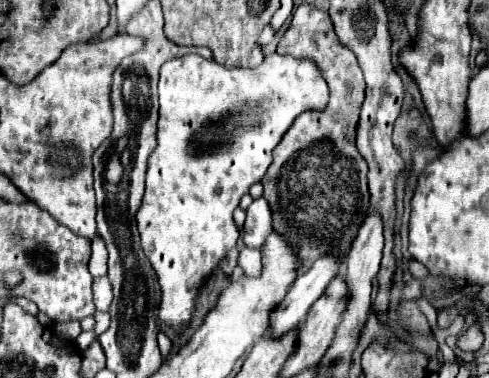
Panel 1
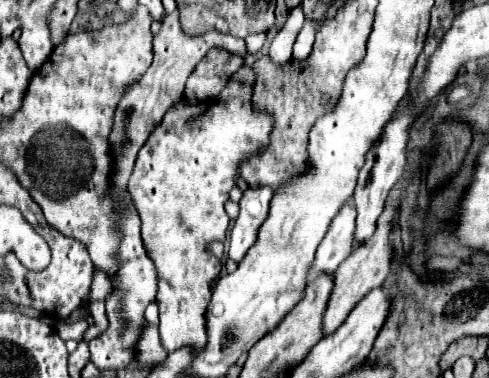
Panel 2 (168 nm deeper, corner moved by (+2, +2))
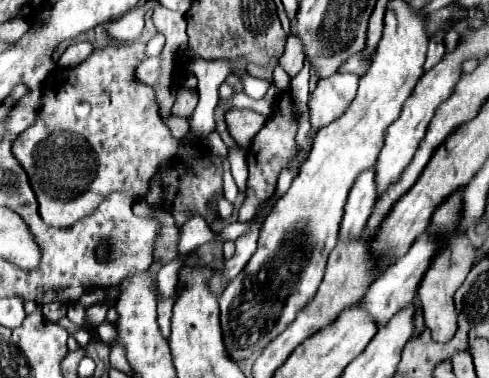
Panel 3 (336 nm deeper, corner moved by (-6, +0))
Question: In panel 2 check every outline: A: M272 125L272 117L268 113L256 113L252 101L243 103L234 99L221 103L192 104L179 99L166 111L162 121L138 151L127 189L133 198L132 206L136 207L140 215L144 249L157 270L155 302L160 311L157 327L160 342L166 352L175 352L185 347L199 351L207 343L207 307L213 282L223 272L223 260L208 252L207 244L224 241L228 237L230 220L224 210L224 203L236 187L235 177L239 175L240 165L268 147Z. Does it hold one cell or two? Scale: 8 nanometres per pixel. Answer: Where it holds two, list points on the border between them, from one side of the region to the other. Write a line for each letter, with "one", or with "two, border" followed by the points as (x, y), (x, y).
A: one

